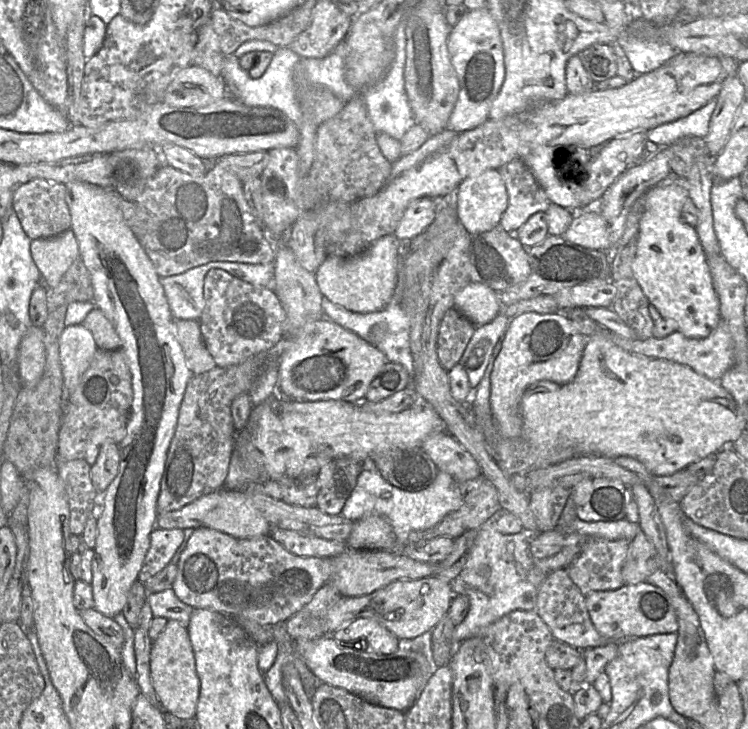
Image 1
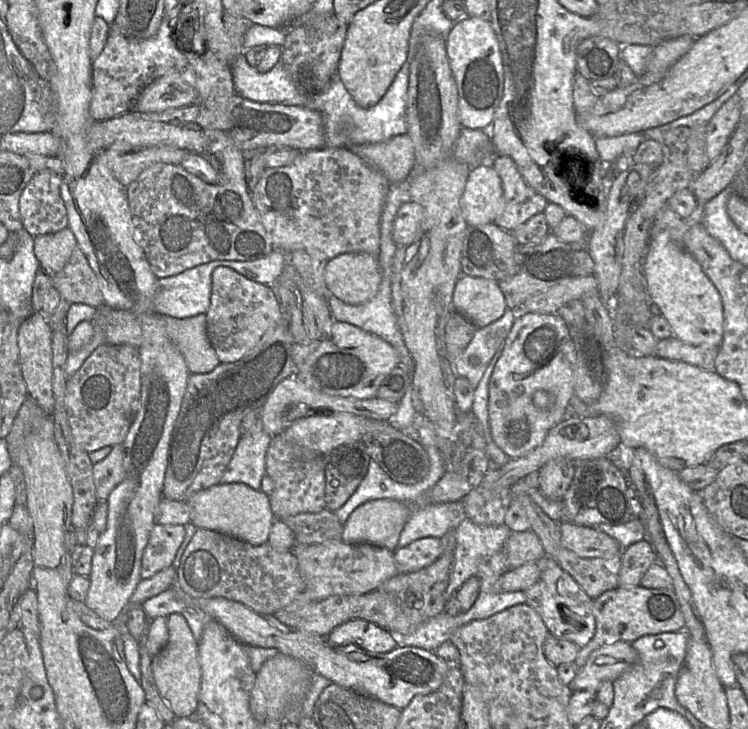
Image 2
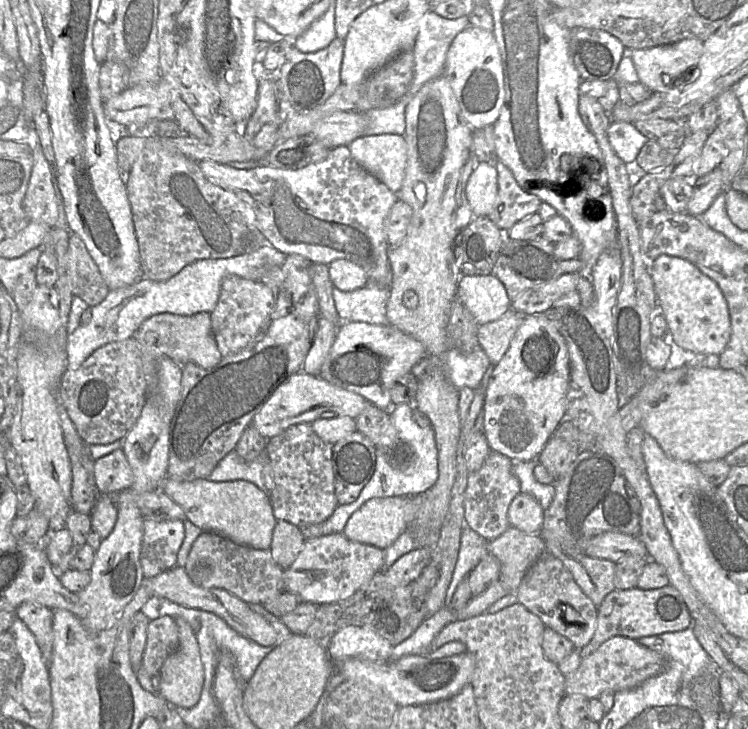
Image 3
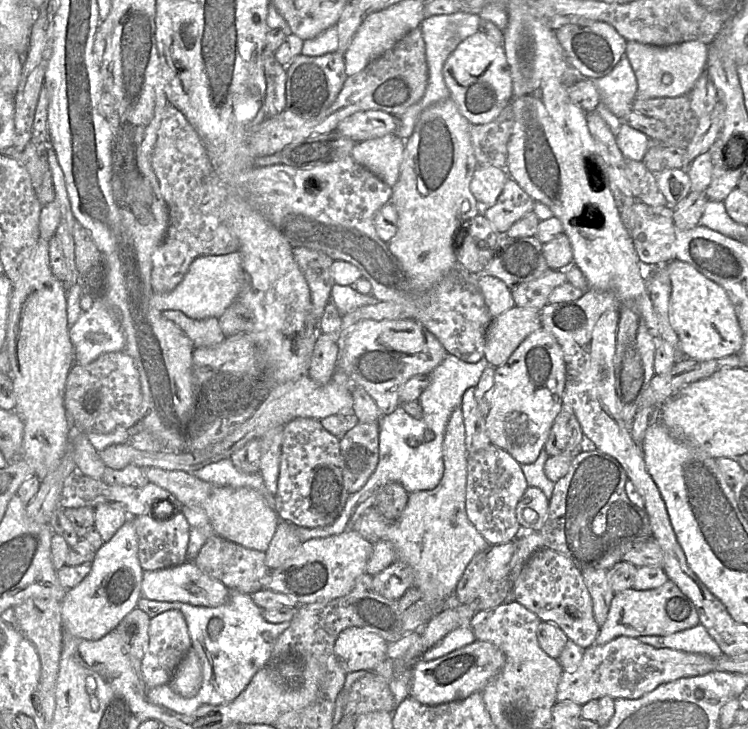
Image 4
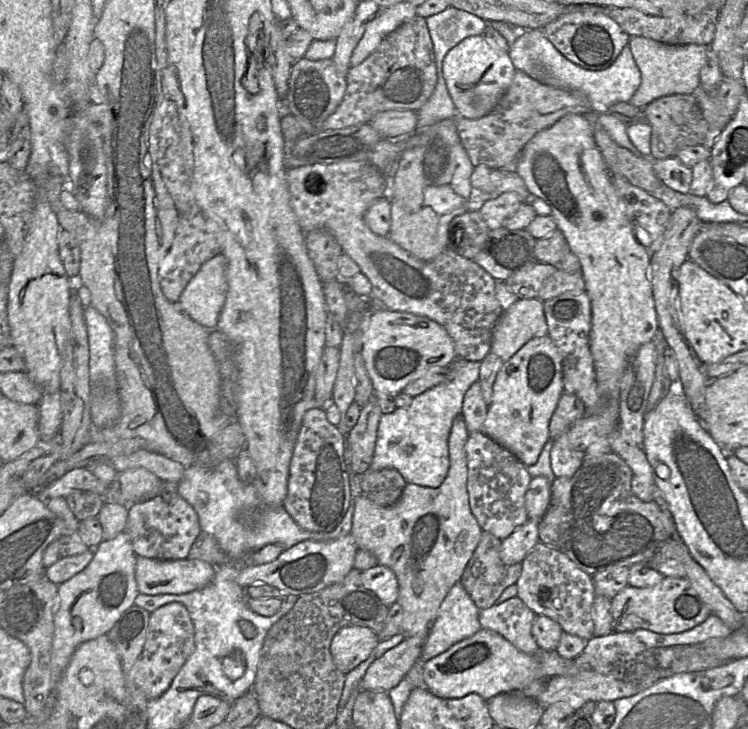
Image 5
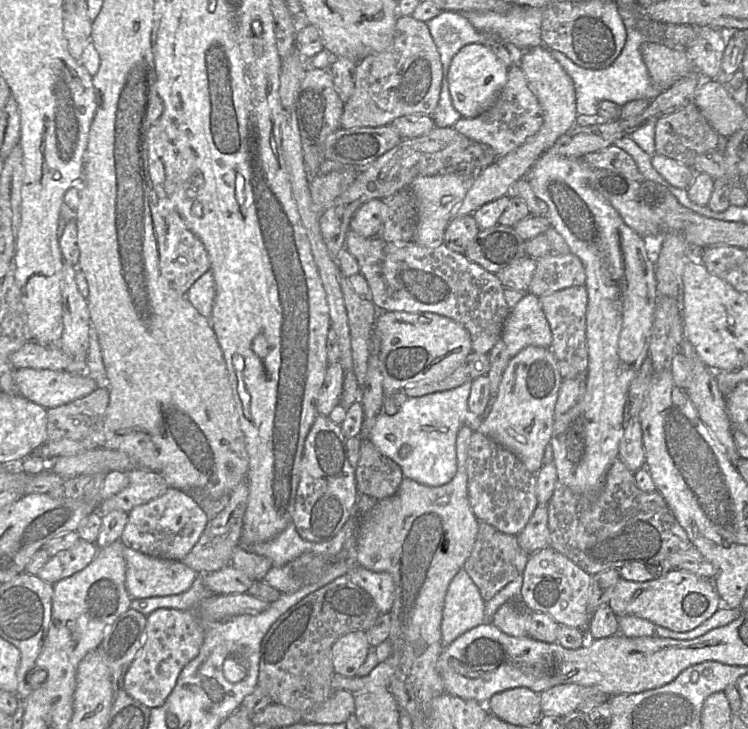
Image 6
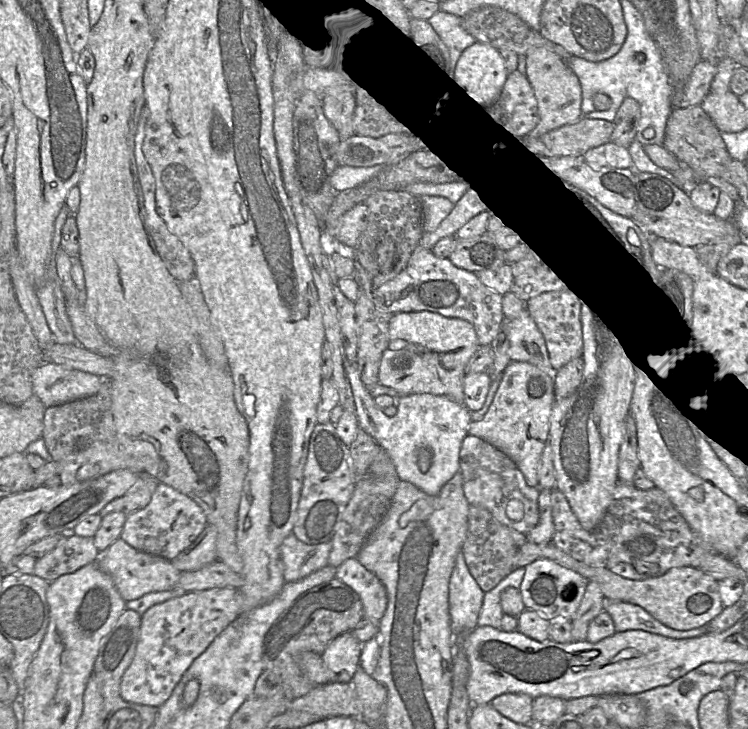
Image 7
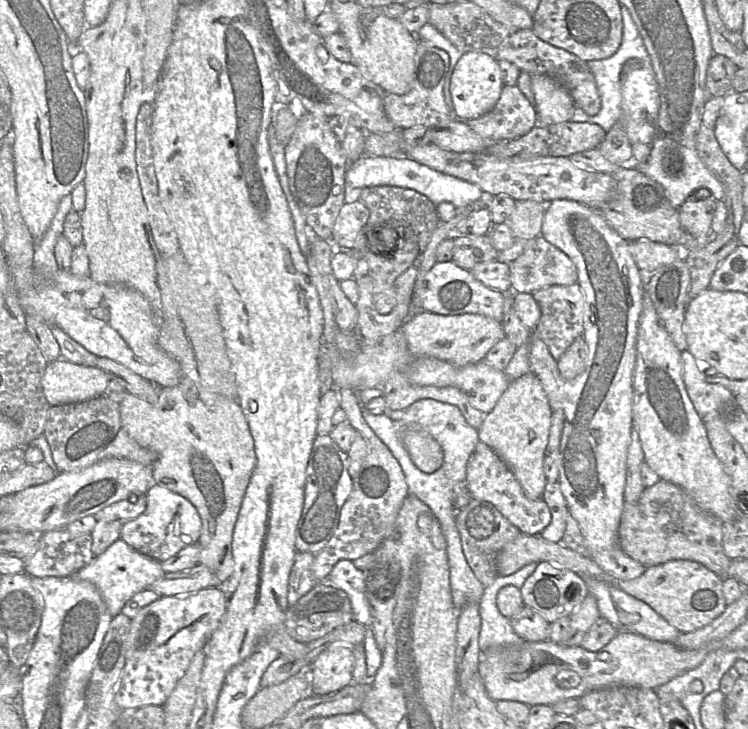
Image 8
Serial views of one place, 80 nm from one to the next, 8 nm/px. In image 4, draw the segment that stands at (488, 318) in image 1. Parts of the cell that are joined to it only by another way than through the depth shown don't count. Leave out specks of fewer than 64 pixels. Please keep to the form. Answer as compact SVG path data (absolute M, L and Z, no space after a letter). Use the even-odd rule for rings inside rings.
M482 273L477 275L477 285L492 318L514 306L511 290L502 280Z

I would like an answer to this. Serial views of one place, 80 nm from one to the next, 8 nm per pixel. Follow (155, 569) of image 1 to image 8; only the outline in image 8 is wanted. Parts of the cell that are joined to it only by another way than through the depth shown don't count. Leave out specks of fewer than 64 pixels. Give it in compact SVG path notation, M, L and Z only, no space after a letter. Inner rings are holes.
M154 483L145 493L145 510L135 519L124 522L120 537L136 551L160 562L194 544L202 530L202 521L194 504L179 493Z

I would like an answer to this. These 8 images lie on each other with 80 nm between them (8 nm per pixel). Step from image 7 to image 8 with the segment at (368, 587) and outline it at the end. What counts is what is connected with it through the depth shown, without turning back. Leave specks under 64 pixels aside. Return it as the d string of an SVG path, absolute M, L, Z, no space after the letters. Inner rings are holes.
M342 559L333 567L327 580L334 587L343 590L348 595L354 620L366 627L371 627L371 606L366 594L363 572L351 560Z

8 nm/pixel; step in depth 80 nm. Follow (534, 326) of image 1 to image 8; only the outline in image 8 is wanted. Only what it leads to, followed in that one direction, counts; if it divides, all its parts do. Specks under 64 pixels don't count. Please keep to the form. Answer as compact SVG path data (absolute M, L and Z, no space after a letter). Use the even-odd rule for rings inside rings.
M528 372L510 382L507 390L502 394L493 410L485 416L478 429L480 441L490 446L503 459L530 499L542 499L547 485L543 466L551 425L552 408L549 398L538 377L533 372Z

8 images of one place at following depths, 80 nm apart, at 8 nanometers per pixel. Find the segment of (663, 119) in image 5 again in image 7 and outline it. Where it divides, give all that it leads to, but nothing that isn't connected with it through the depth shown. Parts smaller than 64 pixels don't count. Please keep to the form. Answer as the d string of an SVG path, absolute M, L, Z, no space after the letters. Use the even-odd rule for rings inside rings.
M699 105L674 108L671 111L662 146L701 178L709 176L720 178L720 172L732 159L726 150L720 131Z

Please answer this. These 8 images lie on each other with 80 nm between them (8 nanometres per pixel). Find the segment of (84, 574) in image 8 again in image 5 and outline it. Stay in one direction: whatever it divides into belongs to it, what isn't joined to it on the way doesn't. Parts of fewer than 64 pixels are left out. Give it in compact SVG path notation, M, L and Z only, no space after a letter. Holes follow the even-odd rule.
M137 556L135 578L143 595L181 595L209 584L216 567L201 560L156 560Z

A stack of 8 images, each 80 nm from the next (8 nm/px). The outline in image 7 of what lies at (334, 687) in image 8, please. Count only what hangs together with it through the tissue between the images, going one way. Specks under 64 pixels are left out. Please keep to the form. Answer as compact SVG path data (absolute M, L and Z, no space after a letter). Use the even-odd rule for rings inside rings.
M351 632L334 638L321 655L334 675L332 683L349 683L360 666L363 644Z

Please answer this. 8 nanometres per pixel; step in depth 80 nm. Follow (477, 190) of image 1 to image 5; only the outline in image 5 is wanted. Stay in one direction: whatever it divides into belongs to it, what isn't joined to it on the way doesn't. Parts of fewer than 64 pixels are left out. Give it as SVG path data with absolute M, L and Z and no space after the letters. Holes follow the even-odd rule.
M485 166L475 167L471 176L471 186L474 190L492 193L492 199L507 192L516 192L526 201L531 198L525 182L514 171L502 171Z

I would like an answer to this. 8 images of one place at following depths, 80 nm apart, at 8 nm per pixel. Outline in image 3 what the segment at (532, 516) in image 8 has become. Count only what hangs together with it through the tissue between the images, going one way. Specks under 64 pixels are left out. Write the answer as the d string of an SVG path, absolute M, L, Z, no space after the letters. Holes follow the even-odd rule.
M490 451L489 457L486 459L482 467L475 472L469 473L468 474L468 482L467 482L467 488L465 491L465 497L464 497L464 515L465 515L465 522L466 524L472 528L475 532L477 532L479 535L484 537L486 540L491 541L499 537L502 533L504 533L510 526L509 521L508 521L508 509L509 506L512 502L512 500L521 493L520 490L520 482L518 478L515 476L513 473L513 462L525 462L525 461L512 461L509 457L505 456L504 454L501 454L496 451Z

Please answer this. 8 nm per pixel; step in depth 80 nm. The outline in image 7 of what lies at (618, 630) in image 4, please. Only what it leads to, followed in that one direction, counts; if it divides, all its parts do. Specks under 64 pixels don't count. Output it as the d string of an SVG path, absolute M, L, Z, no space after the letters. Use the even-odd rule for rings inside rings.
M526 540L515 556L515 567L524 568L539 559L549 559L570 569L589 582L597 583L605 598L640 606L656 620L675 630L692 630L707 626L724 608L718 581L692 566L672 568L665 574L635 581L621 577L608 568L592 567L579 562L553 544L534 544Z

